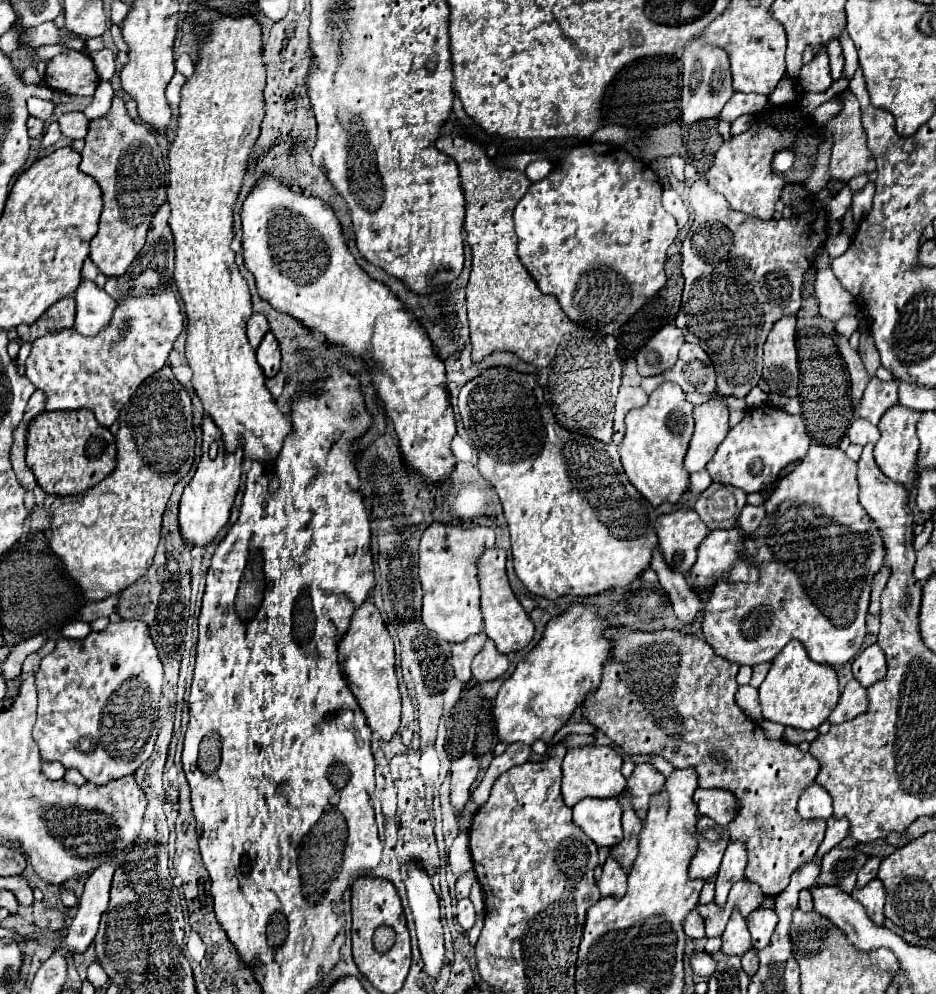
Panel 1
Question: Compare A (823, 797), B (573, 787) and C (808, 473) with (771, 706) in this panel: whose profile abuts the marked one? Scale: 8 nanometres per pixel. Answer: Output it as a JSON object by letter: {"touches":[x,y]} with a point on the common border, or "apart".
{"A":"apart","B":"apart","C":{"touches":[807,654]}}

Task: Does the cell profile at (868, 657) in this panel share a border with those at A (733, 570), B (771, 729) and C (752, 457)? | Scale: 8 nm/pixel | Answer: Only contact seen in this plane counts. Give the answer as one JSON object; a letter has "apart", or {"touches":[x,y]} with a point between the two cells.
{"A":"apart","B":"apart","C":"apart"}

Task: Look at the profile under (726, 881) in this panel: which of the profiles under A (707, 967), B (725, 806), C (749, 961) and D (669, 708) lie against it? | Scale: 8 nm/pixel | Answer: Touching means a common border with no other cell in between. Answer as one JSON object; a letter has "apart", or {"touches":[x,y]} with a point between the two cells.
{"A":"apart","B":"apart","C":"apart","D":{"touches":[746,854]}}

